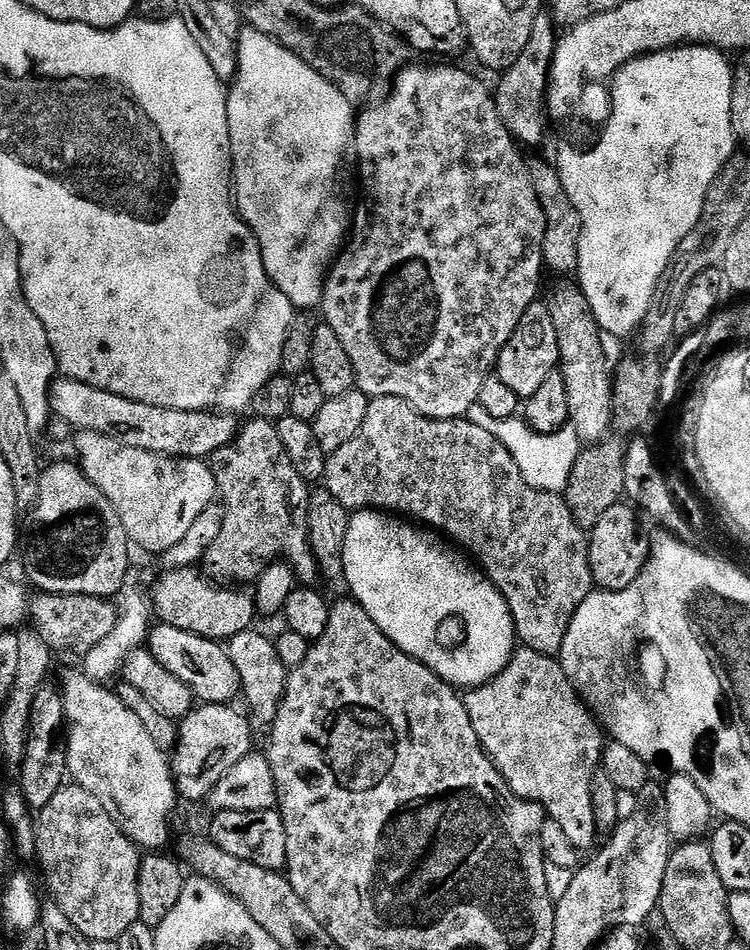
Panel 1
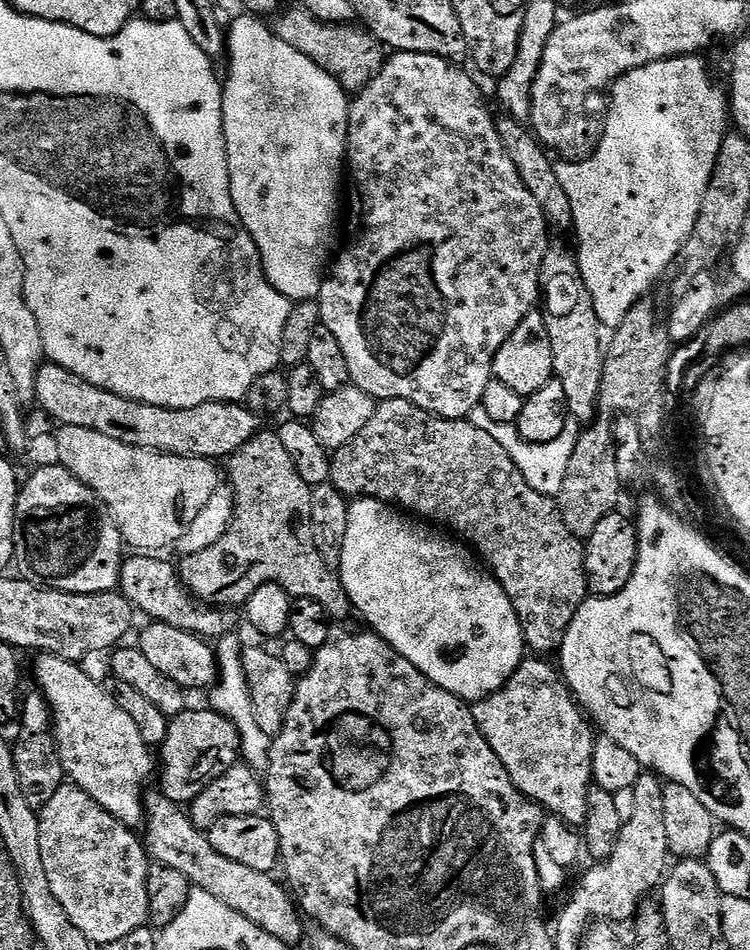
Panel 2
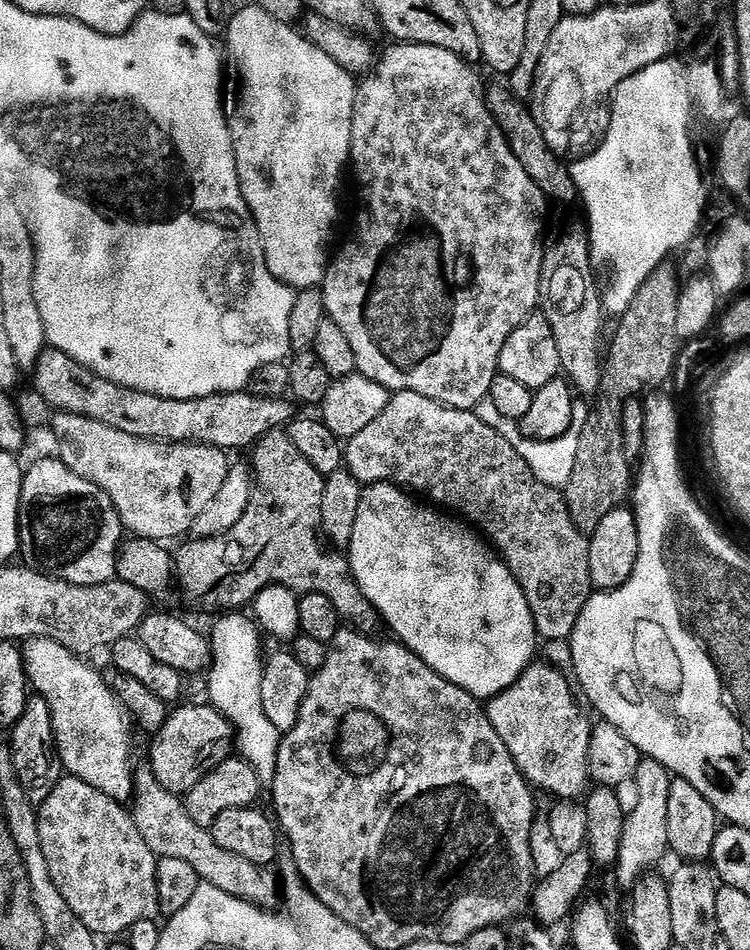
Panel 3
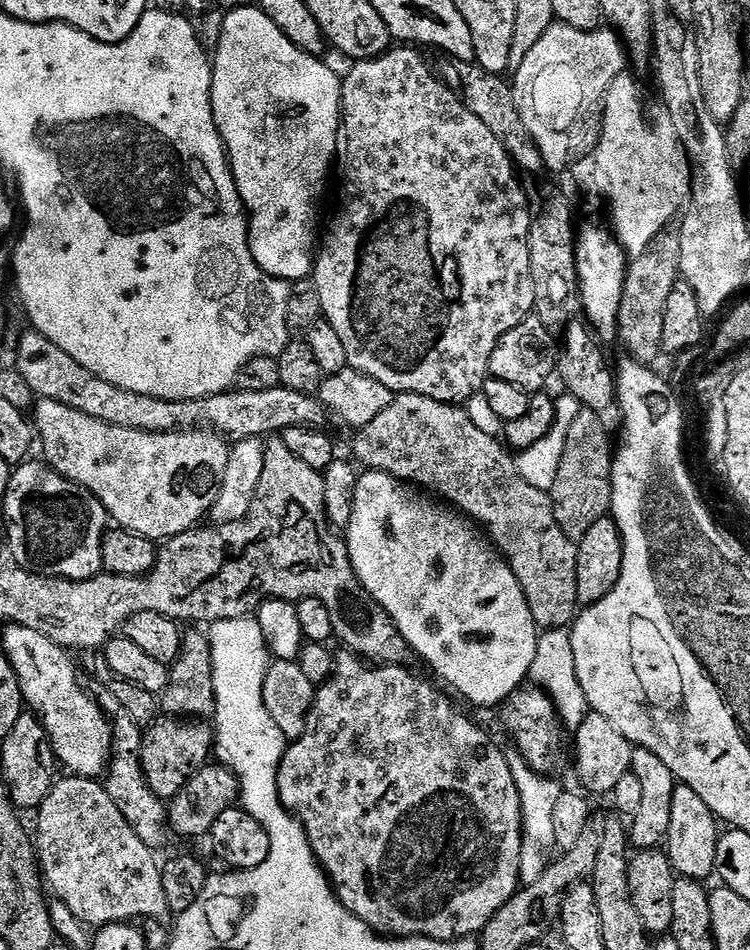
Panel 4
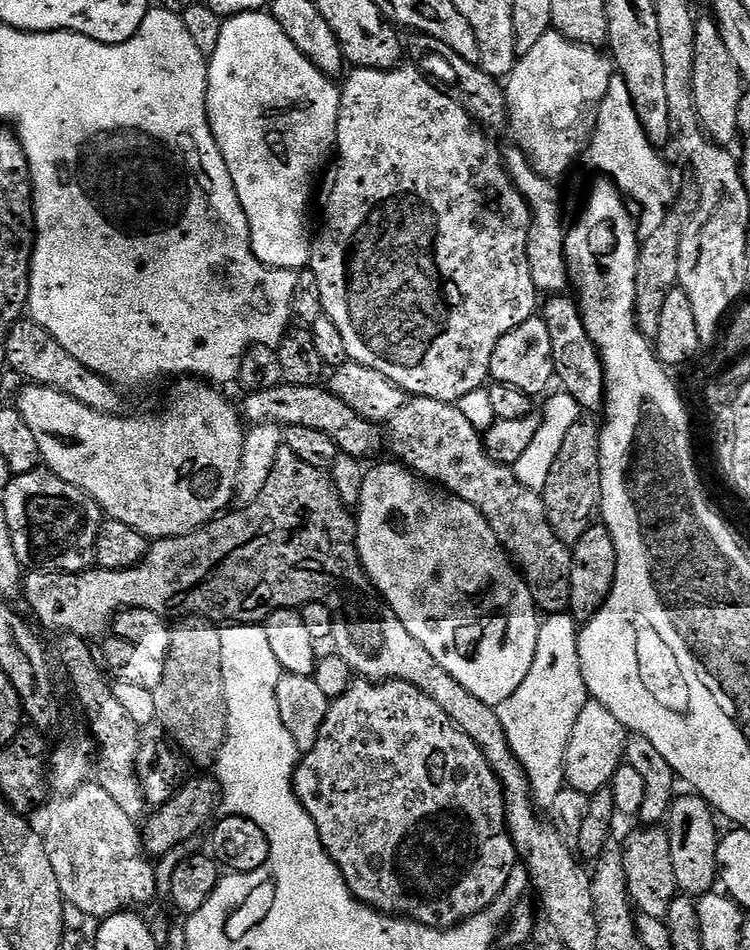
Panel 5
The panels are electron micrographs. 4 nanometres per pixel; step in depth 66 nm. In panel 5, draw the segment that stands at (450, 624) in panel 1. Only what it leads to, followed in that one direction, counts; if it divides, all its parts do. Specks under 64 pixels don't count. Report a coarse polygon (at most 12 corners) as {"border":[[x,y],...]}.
{"border":[[399,462],[354,516],[374,587],[499,706],[542,616],[473,504]]}

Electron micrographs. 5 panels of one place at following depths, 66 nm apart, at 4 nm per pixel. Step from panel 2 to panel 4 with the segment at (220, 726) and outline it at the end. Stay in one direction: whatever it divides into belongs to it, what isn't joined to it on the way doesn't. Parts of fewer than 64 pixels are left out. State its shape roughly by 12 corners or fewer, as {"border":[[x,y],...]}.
{"border":[[160,718],[143,733],[142,770],[165,802],[209,763],[214,732]]}

